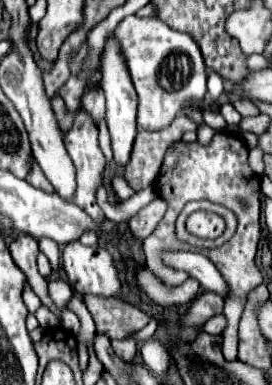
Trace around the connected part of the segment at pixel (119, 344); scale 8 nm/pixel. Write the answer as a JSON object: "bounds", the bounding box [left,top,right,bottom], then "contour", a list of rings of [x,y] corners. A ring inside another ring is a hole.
{"bounds":[111,339,137,361],"contour":[[[121,339],[121,341],[111,341],[113,351],[123,359],[123,361],[133,361],[135,353],[137,353],[137,345],[133,339]]]}

